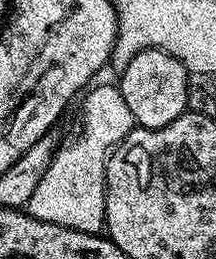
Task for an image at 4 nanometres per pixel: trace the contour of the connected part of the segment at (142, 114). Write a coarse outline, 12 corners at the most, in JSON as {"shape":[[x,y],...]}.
{"shape":[[141,49],[119,88],[140,128],[188,110],[190,70],[164,49]]}

